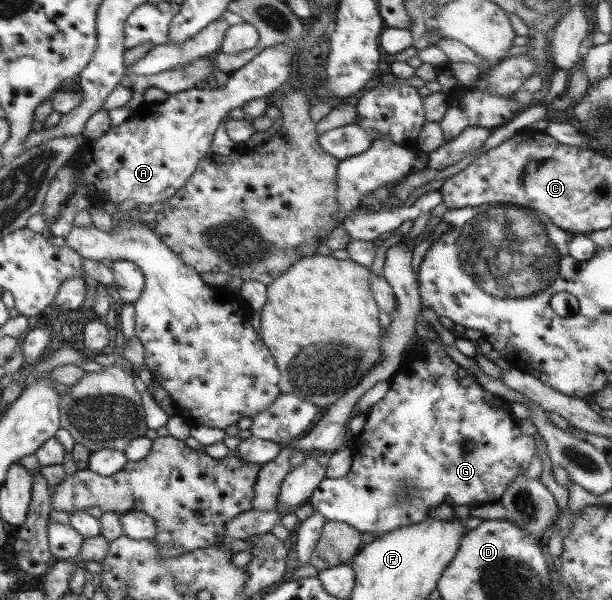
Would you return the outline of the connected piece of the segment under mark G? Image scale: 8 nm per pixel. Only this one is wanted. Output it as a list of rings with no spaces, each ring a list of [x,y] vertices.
[[[419,341],[418,350],[407,351],[400,368],[388,381],[388,393],[365,414],[361,431],[350,445],[353,459],[346,476],[322,479],[306,500],[328,521],[338,522],[375,536],[426,520],[427,512],[442,503],[478,508],[499,502],[506,486],[523,474],[535,445],[531,436],[520,433],[509,403],[484,391],[472,374],[456,364],[444,348],[433,341]]]

